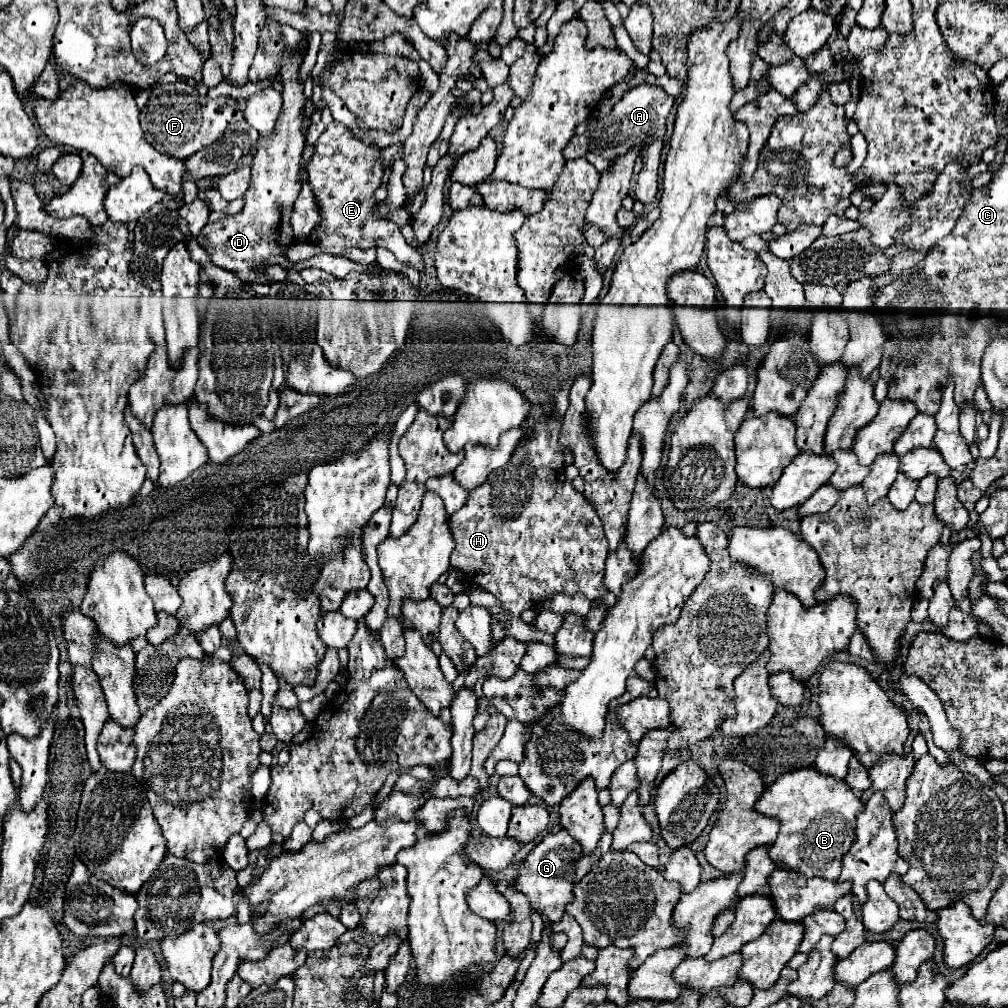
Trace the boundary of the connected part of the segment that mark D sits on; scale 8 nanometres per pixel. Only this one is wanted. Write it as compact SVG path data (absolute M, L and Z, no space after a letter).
M286 50L282 56L282 68L280 68L280 80L282 80L282 112L276 120L274 130L270 136L258 138L258 150L252 160L252 182L248 192L244 194L244 208L240 214L228 216L218 222L208 222L202 232L198 234L198 244L210 254L212 262L220 266L222 270L234 272L240 276L240 280L252 280L252 282L266 282L264 270L254 270L272 252L272 232L280 232L276 228L280 222L290 220L292 204L300 194L300 182L298 182L298 164L304 150L304 128L302 128L302 112L306 104L304 86L300 80L300 66L302 56L298 50Z

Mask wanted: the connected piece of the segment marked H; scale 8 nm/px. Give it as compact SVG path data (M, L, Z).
M556 410L542 414L532 436L516 446L508 464L492 472L482 486L470 492L466 504L450 516L450 528L456 542L450 560L452 568L468 576L472 584L494 594L500 606L512 616L520 616L524 610L534 608L538 602L560 592L568 596L584 594L590 600L602 598L608 592L602 582L608 540L592 504L588 504L564 476L564 446L558 442L560 420L562 418L556 418Z

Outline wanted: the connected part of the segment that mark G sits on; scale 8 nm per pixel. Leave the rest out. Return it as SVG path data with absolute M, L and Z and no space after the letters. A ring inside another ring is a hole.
M564 830L550 832L526 856L524 864L518 870L518 878L514 880L514 888L530 900L532 912L542 914L546 922L554 924L562 918L566 904L572 902L572 896L574 896L572 880L574 880L578 860L580 860L580 844L576 844L576 840L572 840L572 836L568 836L568 832Z

